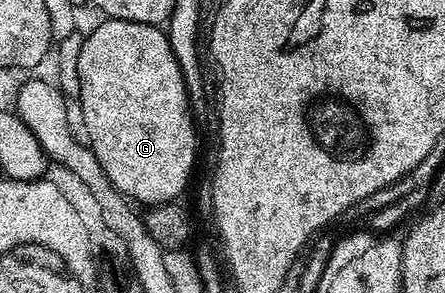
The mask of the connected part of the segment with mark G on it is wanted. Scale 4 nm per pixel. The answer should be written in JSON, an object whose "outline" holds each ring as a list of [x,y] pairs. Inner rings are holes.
{"outline":[[[105,18],[103,22],[83,36],[81,51],[77,55],[82,126],[88,134],[86,143],[97,155],[106,176],[129,200],[145,205],[179,200],[179,195],[188,187],[188,178],[196,163],[197,124],[171,42],[159,26],[111,18]]]}

